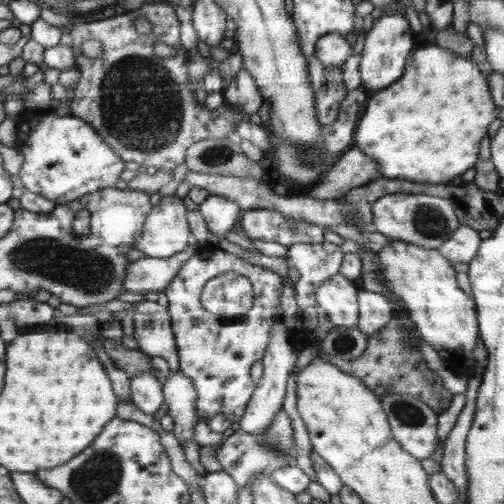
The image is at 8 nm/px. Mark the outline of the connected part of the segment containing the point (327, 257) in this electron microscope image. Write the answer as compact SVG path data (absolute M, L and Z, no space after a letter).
M326 241L318 244L292 244L288 247L290 264L300 272L296 289L295 304L300 310L317 307L314 291L324 279L339 272L344 253L341 247Z

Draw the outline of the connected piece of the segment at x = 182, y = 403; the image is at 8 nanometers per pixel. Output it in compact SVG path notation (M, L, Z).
M180 370L170 372L162 387L164 401L168 404L168 415L173 418L173 433L183 450L185 442L194 439L194 427L198 424L196 415L196 390L192 382Z

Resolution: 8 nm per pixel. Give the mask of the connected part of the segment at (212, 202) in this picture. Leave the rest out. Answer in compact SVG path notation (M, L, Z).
M214 195L208 196L202 204L199 204L199 210L210 232L218 237L229 232L244 212L240 205L232 200Z

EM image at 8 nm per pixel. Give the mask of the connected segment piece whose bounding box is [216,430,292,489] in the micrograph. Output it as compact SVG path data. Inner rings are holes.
M240 431L231 434L218 446L216 459L223 466L224 472L232 477L241 489L256 471L264 471L272 464L290 464L290 455L274 453L256 443L254 435Z

